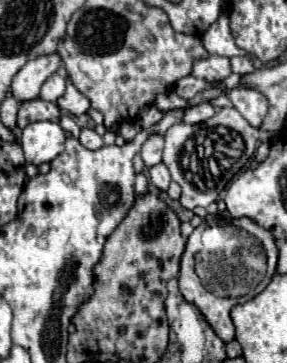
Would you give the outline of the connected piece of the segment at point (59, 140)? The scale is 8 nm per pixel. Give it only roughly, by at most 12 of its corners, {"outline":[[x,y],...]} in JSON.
{"outline":[[54,121],[30,123],[18,143],[26,163],[50,163],[66,133]]}

